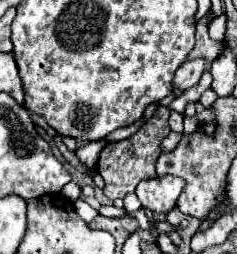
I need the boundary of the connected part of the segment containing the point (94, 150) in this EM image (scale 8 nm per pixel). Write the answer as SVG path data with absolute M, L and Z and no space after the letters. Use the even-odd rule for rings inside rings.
M106 139L89 142L84 147L76 150L76 156L86 168L94 170L96 168L98 156L106 144Z

